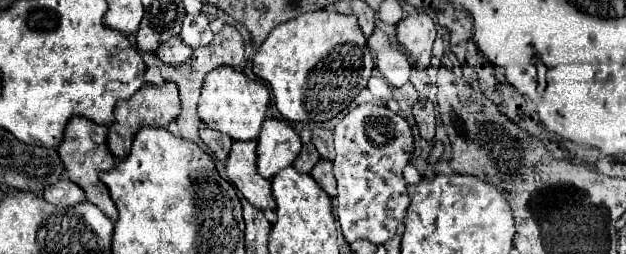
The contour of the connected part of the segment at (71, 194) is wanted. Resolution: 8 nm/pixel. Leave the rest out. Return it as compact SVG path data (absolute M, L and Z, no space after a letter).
M61 178L59 182L47 186L45 200L57 206L75 206L85 200L85 194L75 182L71 182L69 178Z

